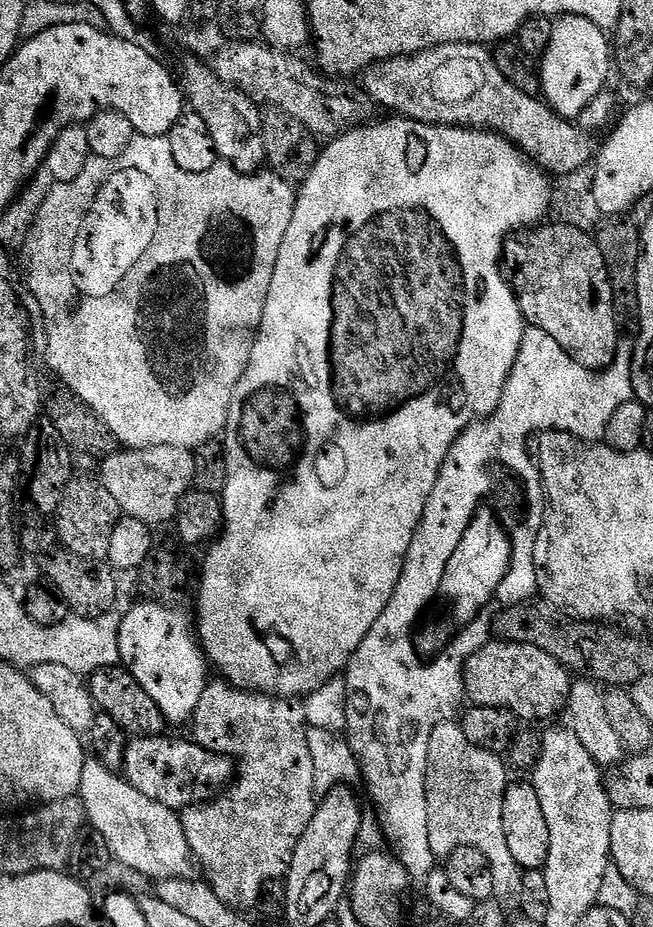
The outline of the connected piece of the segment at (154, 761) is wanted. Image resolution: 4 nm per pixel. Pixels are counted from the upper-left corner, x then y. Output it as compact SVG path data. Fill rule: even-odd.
M136 738L131 741L133 744L125 747L122 772L134 790L162 806L177 810L203 806L225 791L234 776L234 764L229 757L219 756L188 738L173 744L166 739Z

